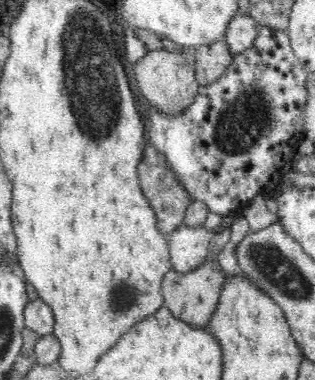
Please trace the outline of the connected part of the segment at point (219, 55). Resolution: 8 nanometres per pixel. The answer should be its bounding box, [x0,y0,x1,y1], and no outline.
[192,39,235,84]

